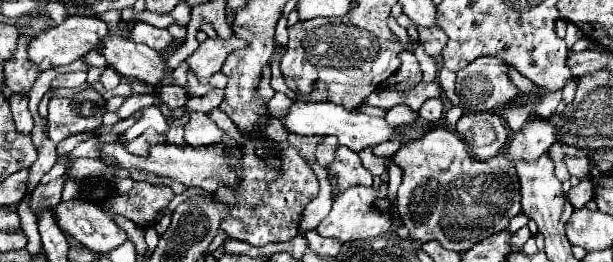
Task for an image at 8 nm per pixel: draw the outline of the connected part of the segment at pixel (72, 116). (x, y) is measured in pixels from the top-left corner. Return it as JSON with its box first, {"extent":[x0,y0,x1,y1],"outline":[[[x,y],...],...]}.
{"extent":[47,96,105,142],"outline":[[[97,96],[97,100],[93,100],[91,116],[83,116],[83,102],[79,98],[51,98],[49,116],[47,116],[49,138],[53,142],[61,142],[69,134],[95,130],[101,126],[103,112],[105,112],[105,106],[103,106],[101,96]]]}

